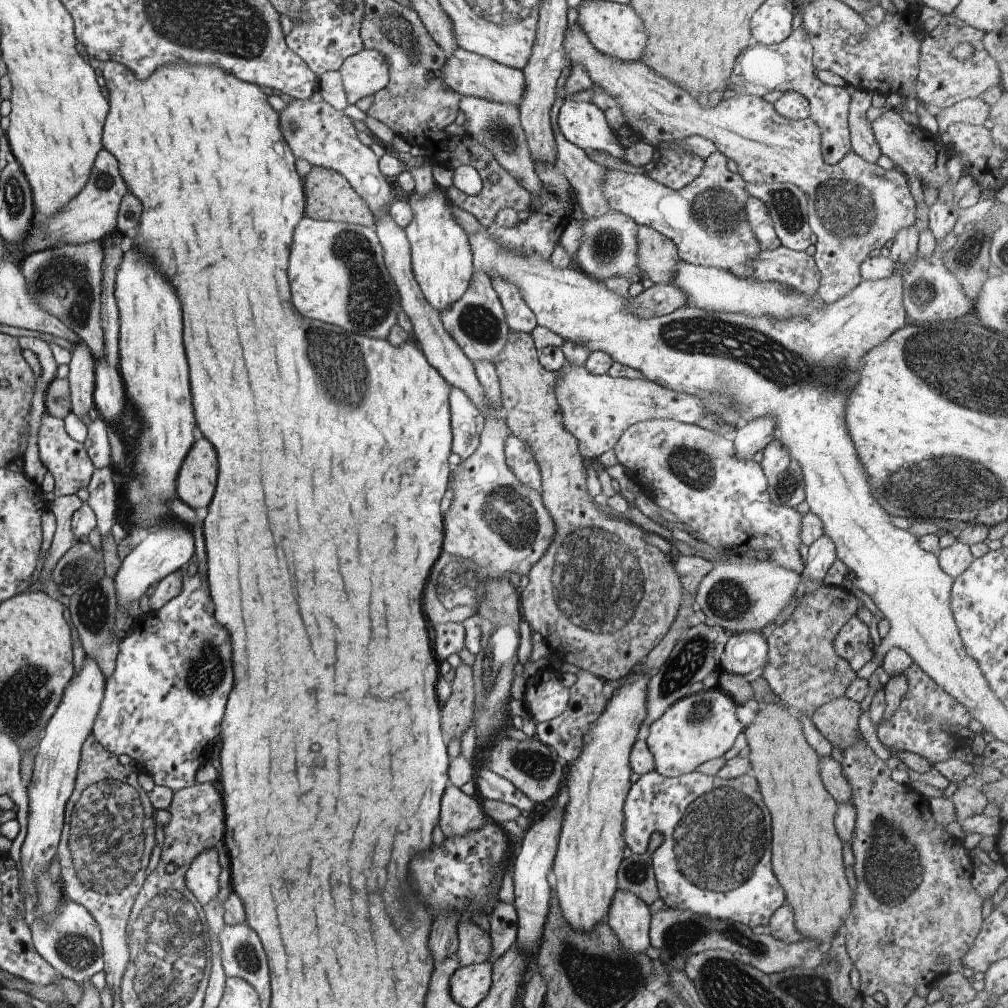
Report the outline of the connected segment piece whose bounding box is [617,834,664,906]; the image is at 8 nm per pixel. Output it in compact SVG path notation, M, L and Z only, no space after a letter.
M652 834L648 842L648 850L623 858L617 872L617 883L620 889L633 892L648 906L659 898L655 870L651 855L662 843L662 834Z

